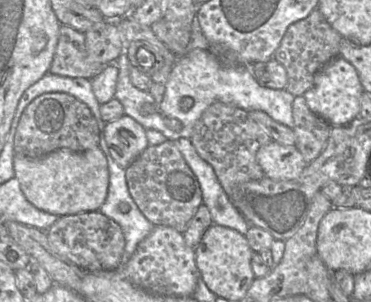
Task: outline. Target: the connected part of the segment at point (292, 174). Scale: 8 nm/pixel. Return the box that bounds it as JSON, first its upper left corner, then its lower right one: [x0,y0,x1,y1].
[256,140,308,181]

